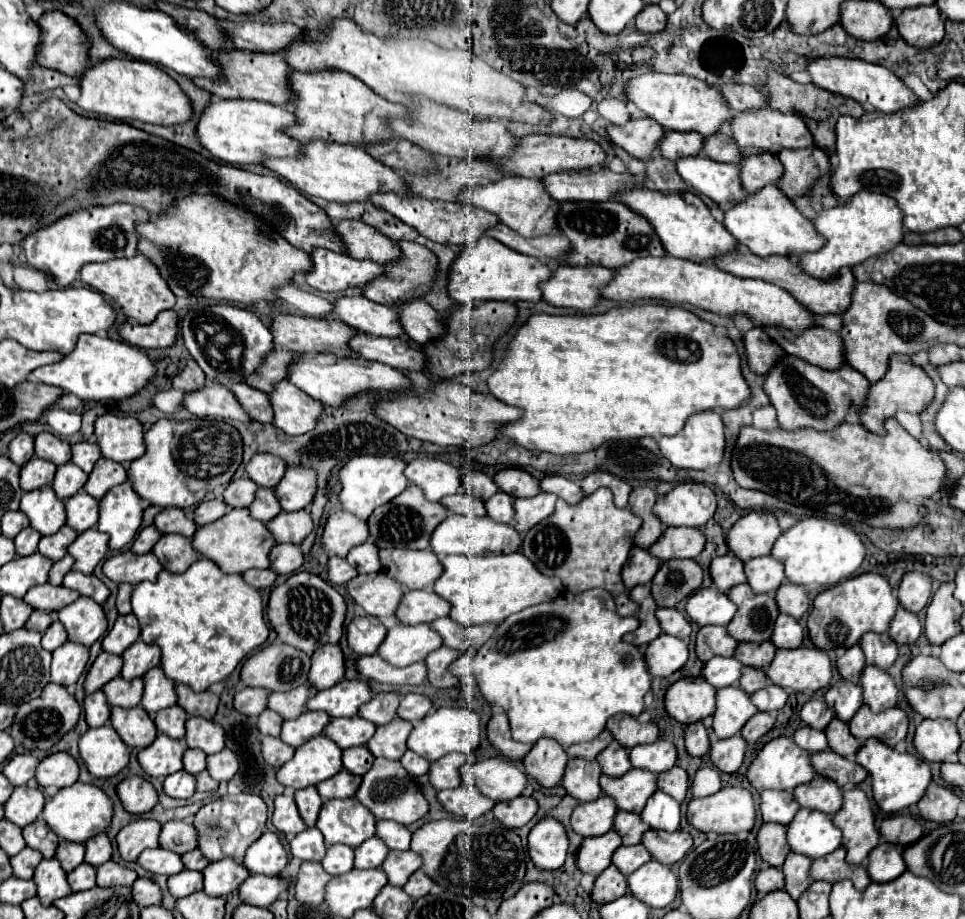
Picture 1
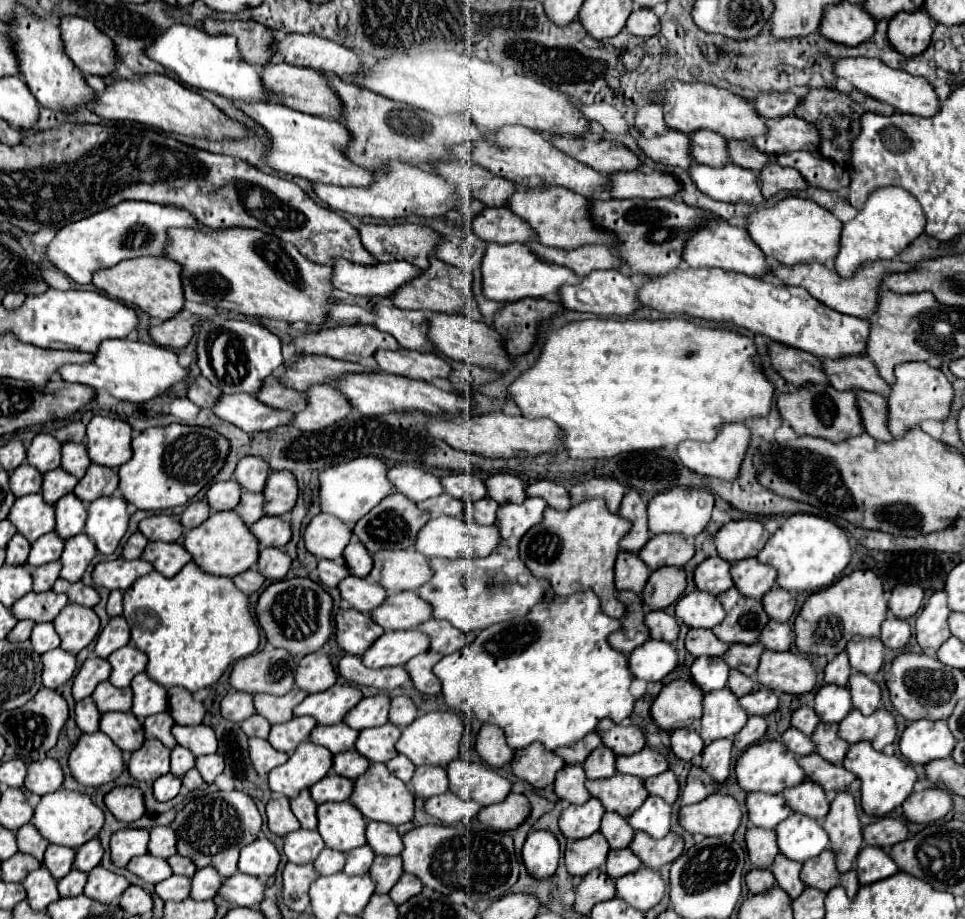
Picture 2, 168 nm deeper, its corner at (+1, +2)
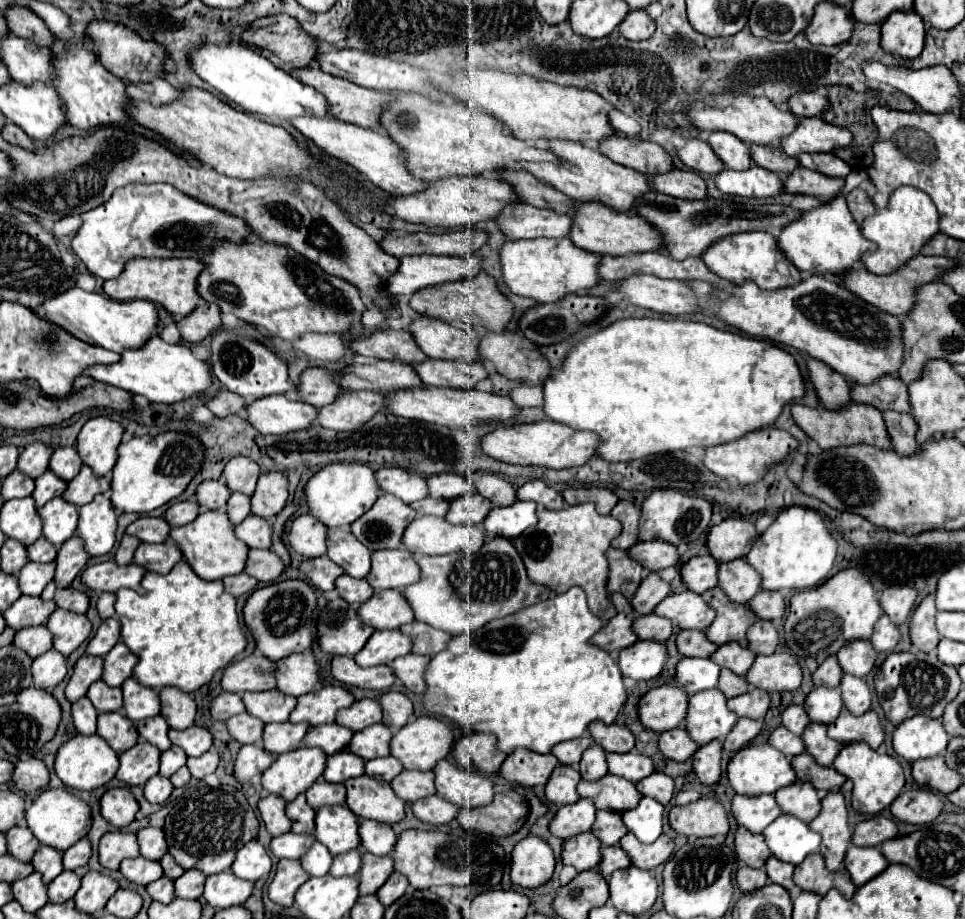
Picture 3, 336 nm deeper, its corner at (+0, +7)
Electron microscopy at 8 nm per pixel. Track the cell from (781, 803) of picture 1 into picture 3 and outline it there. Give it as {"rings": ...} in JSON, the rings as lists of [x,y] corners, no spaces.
{"rings":[[[772,794],[732,798],[732,816],[736,818],[736,824],[750,830],[752,834],[764,832],[764,828],[772,824],[780,814],[782,812]]]}

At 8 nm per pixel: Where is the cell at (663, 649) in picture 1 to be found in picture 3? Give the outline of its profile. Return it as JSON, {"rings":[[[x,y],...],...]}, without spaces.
{"rings":[[[638,640],[618,654],[618,668],[622,676],[630,676],[634,680],[650,680],[662,672],[666,656],[668,652],[664,642]]]}

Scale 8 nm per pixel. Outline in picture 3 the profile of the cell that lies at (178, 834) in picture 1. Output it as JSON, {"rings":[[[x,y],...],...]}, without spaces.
{"rings":[[[142,828],[138,834],[138,846],[140,846],[140,856],[148,858],[148,860],[160,860],[166,852],[166,840],[164,840],[164,832],[160,828]]]}

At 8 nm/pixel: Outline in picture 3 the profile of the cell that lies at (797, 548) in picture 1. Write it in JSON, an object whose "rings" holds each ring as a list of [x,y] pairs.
{"rings":[[[802,506],[782,510],[744,556],[744,560],[748,560],[748,564],[762,576],[762,588],[778,592],[806,590],[822,584],[834,566],[834,558],[836,540],[826,528],[824,518],[818,512]]]}

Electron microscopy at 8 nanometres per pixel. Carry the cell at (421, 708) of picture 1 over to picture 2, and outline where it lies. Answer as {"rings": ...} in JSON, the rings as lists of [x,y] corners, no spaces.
{"rings":[[[393,697],[391,699],[391,711],[389,711],[389,721],[395,723],[397,727],[407,727],[409,723],[413,723],[413,719],[417,717],[417,705],[413,703],[411,697]]]}

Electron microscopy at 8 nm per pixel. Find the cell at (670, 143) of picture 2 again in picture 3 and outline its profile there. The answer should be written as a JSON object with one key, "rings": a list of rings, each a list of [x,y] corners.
{"rings":[[[698,138],[686,140],[684,148],[678,150],[678,156],[688,168],[692,168],[696,172],[704,172],[704,174],[716,176],[718,172],[722,172],[726,168],[724,162],[714,154],[710,144],[704,142],[704,140],[698,140]]]}

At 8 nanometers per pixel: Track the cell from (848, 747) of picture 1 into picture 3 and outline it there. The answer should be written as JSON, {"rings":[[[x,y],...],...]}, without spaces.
{"rings":[[[810,722],[802,732],[802,742],[806,746],[806,752],[820,764],[820,766],[832,766],[836,754],[840,752],[842,744],[828,738],[826,726]]]}

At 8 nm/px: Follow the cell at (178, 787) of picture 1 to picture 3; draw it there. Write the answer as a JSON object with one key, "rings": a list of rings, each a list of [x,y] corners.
{"rings":[[[160,774],[152,776],[146,786],[144,786],[144,798],[150,802],[150,804],[164,804],[168,800],[168,796],[172,794],[172,782]]]}

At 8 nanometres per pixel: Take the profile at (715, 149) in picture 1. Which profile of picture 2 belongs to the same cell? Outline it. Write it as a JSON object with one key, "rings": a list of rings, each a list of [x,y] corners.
{"rings":[[[729,139],[727,141],[727,153],[729,153],[729,161],[739,165],[739,167],[747,167],[753,171],[759,171],[763,165],[767,165],[769,157],[765,153],[759,153],[755,149],[755,145],[751,145],[751,141],[739,141],[739,139]]]}

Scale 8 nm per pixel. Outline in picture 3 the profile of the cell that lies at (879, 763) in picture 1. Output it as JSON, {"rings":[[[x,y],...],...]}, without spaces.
{"rings":[[[852,742],[846,744],[834,764],[836,770],[840,770],[848,780],[852,780],[854,788],[852,788],[852,808],[856,812],[862,814],[878,814],[880,810],[884,810],[886,806],[892,804],[892,800],[900,794],[902,786],[904,786],[904,772],[902,766],[888,754],[878,754],[876,750],[868,748],[868,744],[864,742]]]}

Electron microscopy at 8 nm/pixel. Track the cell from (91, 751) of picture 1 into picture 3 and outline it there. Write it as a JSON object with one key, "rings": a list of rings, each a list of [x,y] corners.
{"rings":[[[92,734],[92,736],[74,736],[58,748],[56,760],[54,760],[54,770],[56,770],[56,776],[68,788],[90,792],[90,790],[96,790],[96,788],[108,784],[114,778],[114,774],[118,770],[118,754],[112,752],[108,748],[108,744],[96,734]]]}

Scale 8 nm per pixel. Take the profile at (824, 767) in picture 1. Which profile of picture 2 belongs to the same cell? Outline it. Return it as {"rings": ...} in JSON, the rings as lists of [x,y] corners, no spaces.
{"rings":[[[819,753],[799,757],[799,765],[805,769],[805,775],[823,785],[825,791],[841,791],[855,781],[855,773],[843,769],[843,765],[831,765]]]}

